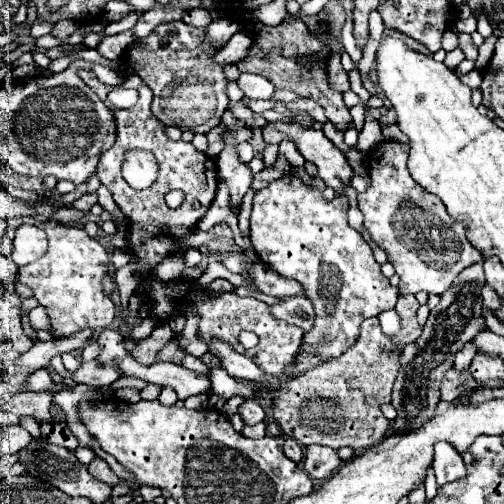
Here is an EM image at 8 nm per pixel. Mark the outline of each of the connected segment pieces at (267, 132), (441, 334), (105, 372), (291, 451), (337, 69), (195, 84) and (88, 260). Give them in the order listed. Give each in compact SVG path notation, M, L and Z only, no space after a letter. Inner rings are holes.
M272 122L272 124L266 124L266 126L262 128L262 132L264 132L264 140L270 142L270 144L280 144L282 140L292 140L292 142L296 144L298 152L300 152L306 160L310 160L310 162L314 162L314 164L318 166L320 178L326 182L326 186L330 186L330 188L334 188L338 194L342 194L344 184L348 184L350 178L352 178L352 168L350 168L350 164L346 162L344 154L324 136L322 130L304 128L300 122Z
M478 262L460 272L456 280L450 286L450 292L454 296L470 296L474 292L474 304L442 304L438 308L442 310L430 310L428 322L422 330L422 336L416 342L410 342L402 356L400 356L400 370L394 382L392 390L392 406L396 408L398 416L392 420L392 432L394 434L408 434L420 426L424 426L432 412L436 410L440 402L440 384L444 380L444 374L452 368L452 360L458 350L464 348L476 336L476 332L484 330L484 318L482 318L482 288L486 286L481 262ZM456 306L454 310L448 310ZM466 306L466 310L464 310Z
M84 362L74 374L72 380L76 384L86 384L86 386L94 386L94 388L102 388L102 386L110 386L114 380L118 380L120 374L116 372L116 368L104 368L100 364L92 362Z
M286 438L282 448L284 448L284 454L286 454L290 460L294 460L294 462L300 462L300 460L302 460L302 446L300 446L296 440Z
M332 52L330 60L328 60L328 78L334 90L338 92L346 92L350 90L350 80L348 80L348 72L342 68L340 64L340 54Z
M184 22L160 24L146 38L128 46L126 54L132 70L136 70L142 82L154 92L152 112L160 122L202 134L220 124L230 100L224 92L228 80L222 66L210 60L214 52L216 46L204 40L204 28L192 28Z
M48 222L42 228L48 234L50 248L36 262L18 268L16 280L26 284L34 292L36 300L46 308L54 338L74 334L84 328L98 330L110 326L116 316L116 308L102 290L102 280L110 266L110 256L104 246L90 238L84 228L58 222Z

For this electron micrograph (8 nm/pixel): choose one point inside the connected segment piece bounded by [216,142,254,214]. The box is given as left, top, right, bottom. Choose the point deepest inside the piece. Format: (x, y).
(238, 176)

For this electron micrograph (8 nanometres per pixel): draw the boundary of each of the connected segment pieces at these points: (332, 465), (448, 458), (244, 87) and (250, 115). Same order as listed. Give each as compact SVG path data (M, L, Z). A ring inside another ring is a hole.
M312 444L306 448L306 472L312 478L320 478L326 480L330 478L332 472L336 472L340 466L344 464L344 460L338 456L338 450L330 448L330 446L318 446Z
M444 440L434 444L432 468L436 472L438 484L446 484L446 482L452 482L452 480L456 480L460 476L466 476L464 462L462 462L458 450L452 448L452 444L448 444Z
M240 74L240 78L236 82L238 82L240 90L244 92L244 96L248 96L248 98L270 100L276 92L276 86L258 74Z
M238 102L238 104L234 104L232 108L232 114L240 120L240 122L244 122L246 126L250 126L250 128L256 128L256 120L254 120L254 112L250 110L250 108L246 108L242 102Z

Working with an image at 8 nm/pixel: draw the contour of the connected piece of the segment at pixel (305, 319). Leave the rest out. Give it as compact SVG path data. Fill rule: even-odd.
M306 296L282 298L282 304L272 306L272 314L276 314L280 320L294 324L306 332L314 326L314 308Z

